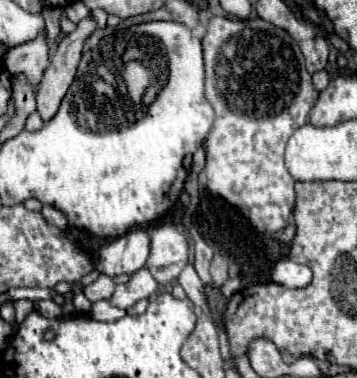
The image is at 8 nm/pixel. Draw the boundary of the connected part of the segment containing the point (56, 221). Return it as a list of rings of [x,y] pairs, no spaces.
[[[51,204],[43,206],[41,214],[43,214],[43,216],[47,218],[47,222],[51,222],[53,226],[57,226],[57,228],[61,228],[61,230],[67,230],[67,228],[69,228],[69,222],[67,222],[67,216],[65,216],[65,214],[61,212],[61,210],[53,208]]]

